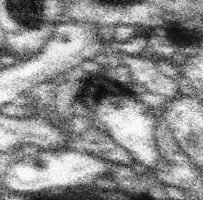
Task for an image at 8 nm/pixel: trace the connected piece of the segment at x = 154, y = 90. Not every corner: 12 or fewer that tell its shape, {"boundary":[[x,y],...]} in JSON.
{"boundary":[[122,53],[132,83],[148,95],[174,99],[184,82],[164,75],[158,58]]}

